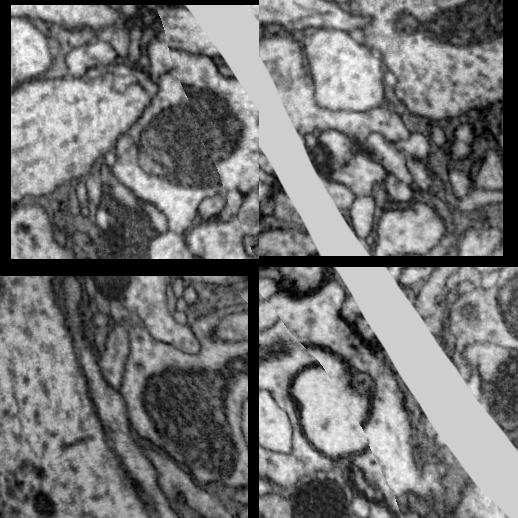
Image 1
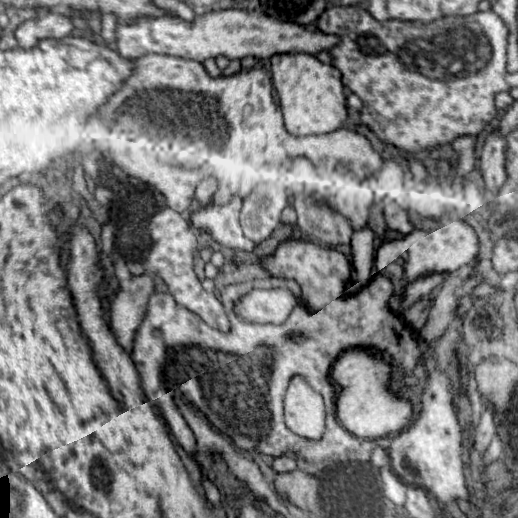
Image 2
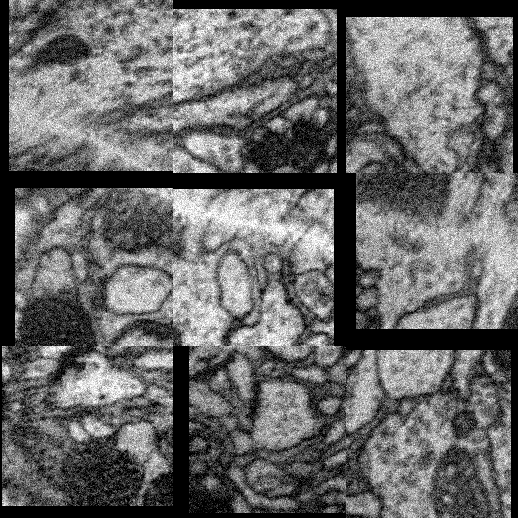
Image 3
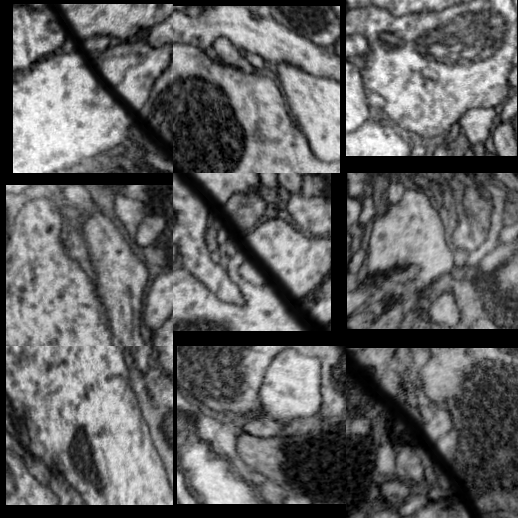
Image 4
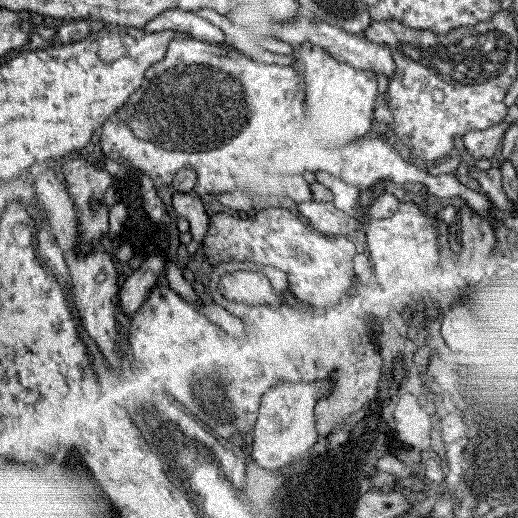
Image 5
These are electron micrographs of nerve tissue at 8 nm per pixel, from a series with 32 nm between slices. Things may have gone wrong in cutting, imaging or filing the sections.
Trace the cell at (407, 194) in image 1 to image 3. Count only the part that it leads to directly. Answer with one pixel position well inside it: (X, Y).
(331, 406)

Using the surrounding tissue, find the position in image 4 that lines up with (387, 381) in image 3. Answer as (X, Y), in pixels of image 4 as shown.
(353, 123)

